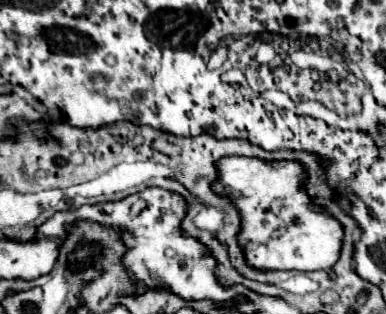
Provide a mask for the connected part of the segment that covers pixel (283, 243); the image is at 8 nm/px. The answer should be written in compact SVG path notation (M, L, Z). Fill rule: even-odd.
M222 157L214 161L216 167L216 181L212 183L212 191L228 197L240 215L240 233L238 245L244 253L246 265L258 271L320 271L330 269L338 255L342 243L342 227L336 219L332 219L322 209L314 207L308 195L302 189L306 179L304 169L296 161L274 161L266 163L260 159L248 157Z

